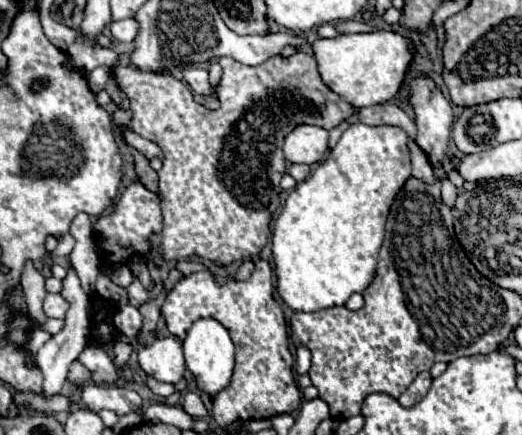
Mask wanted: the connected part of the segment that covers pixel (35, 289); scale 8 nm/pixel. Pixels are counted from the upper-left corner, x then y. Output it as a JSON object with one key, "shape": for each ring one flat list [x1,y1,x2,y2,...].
{"shape":[[25,262,25,268,23,268,23,274,21,274,21,286,23,286,23,292,27,294,27,306,29,306,29,316,37,318,39,322,45,322,47,316,43,314,41,310,41,304,43,298,45,298,45,288,43,288,43,274,37,272,37,268,33,266,33,262]]}

